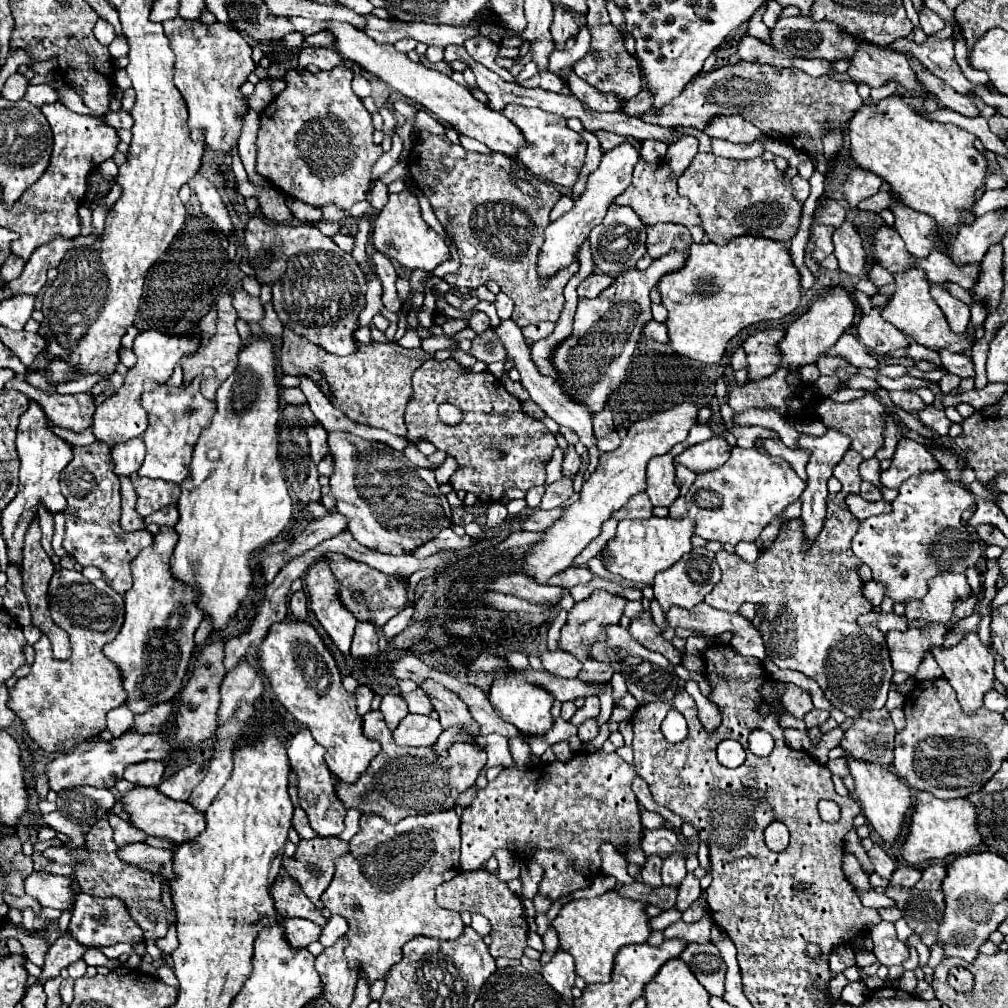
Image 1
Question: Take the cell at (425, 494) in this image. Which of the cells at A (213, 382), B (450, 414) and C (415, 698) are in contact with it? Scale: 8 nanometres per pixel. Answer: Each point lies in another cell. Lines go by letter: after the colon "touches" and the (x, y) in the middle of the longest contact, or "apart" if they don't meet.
A: apart
B: apart
C: apart

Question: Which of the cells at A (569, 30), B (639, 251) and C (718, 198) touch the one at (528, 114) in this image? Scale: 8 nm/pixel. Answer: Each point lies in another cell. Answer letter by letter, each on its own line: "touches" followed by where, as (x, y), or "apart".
A: apart
B: apart
C: apart

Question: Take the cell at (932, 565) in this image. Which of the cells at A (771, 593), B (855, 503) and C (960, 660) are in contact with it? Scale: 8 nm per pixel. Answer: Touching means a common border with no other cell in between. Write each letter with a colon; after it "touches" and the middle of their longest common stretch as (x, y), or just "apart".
A: touches (851, 547)
B: touches (877, 514)
C: apart

